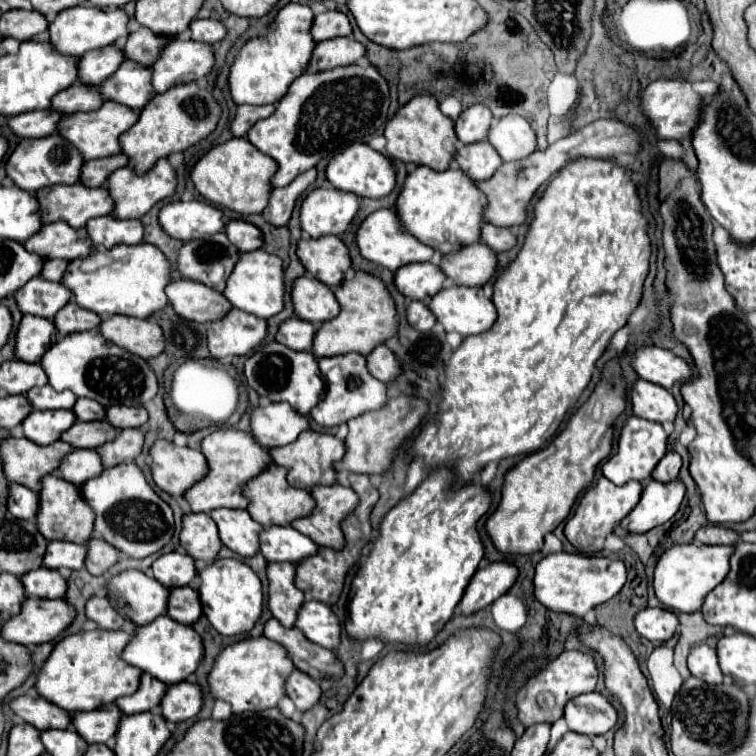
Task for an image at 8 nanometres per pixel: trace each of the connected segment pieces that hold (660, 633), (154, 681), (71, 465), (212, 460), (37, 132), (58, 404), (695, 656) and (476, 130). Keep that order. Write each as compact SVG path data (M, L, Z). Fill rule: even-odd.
M644 608L634 618L634 626L638 634L654 644L662 644L670 640L678 624L680 624L678 616L666 608Z
M142 674L140 688L124 698L118 698L116 704L124 714L138 714L144 710L154 710L160 706L160 698L164 698L164 690L168 686L150 674Z
M74 450L62 460L58 474L76 486L82 486L90 478L96 478L96 474L102 474L102 470L104 466L96 450Z
M218 428L202 440L202 454L208 460L208 476L186 492L192 512L212 512L216 508L246 508L248 498L242 494L242 486L262 474L274 464L270 450L262 448L250 432L238 432L232 428Z
M32 110L10 118L10 128L20 138L42 138L58 132L62 112L58 110Z
M40 386L40 388L32 388L28 394L30 404L36 410L58 410L58 408L72 408L78 400L76 394L72 394L70 390L64 392L56 392L52 390L52 386Z
M700 644L690 652L688 670L692 672L692 676L696 676L708 684L720 684L722 682L722 672L718 666L716 650L712 650L706 644Z
M474 104L468 110L464 110L460 114L460 118L456 120L456 134L458 140L464 144L472 144L472 142L480 142L488 136L490 130L490 122L492 122L492 112L484 106L484 104Z

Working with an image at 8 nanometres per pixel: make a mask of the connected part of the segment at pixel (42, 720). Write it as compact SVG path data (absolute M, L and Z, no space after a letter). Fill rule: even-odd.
M20 696L10 702L16 716L20 716L24 722L36 726L38 730L48 728L68 728L70 726L70 712L44 700L44 698L30 698Z

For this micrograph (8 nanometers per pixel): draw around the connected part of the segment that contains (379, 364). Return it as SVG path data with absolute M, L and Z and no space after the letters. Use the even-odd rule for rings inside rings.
M384 344L376 346L368 356L368 368L370 372L384 384L396 382L396 374L400 374L400 364L392 350L388 350Z

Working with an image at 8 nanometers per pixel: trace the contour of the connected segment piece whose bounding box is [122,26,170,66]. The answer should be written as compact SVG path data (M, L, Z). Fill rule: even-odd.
M140 26L136 32L132 32L124 44L124 54L130 60L140 62L142 66L150 66L152 62L156 62L156 58L160 56L160 50L164 50L164 46L168 46L170 38L152 34L148 28Z

